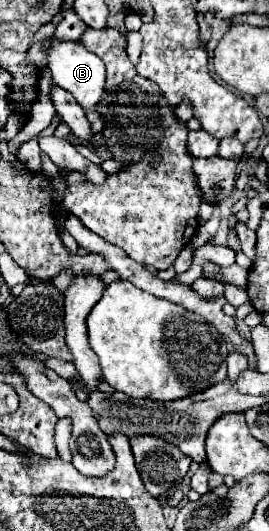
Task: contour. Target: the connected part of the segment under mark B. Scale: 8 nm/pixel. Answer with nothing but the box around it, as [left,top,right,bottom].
[42,37,106,109]

